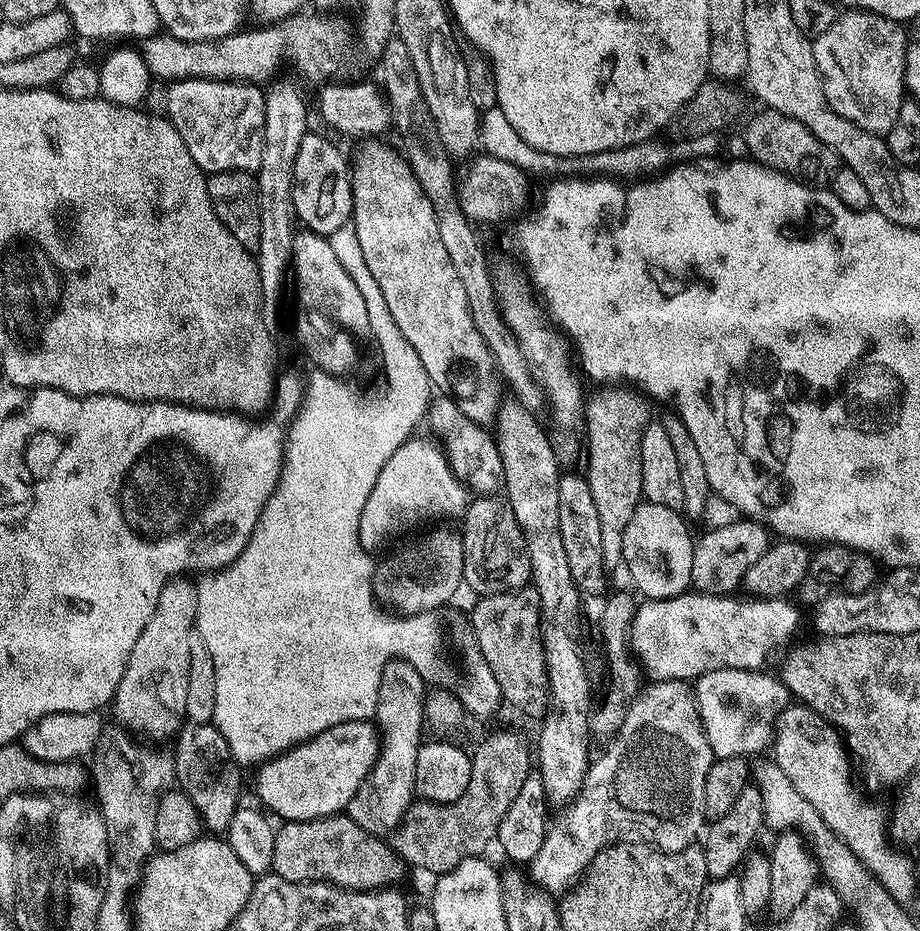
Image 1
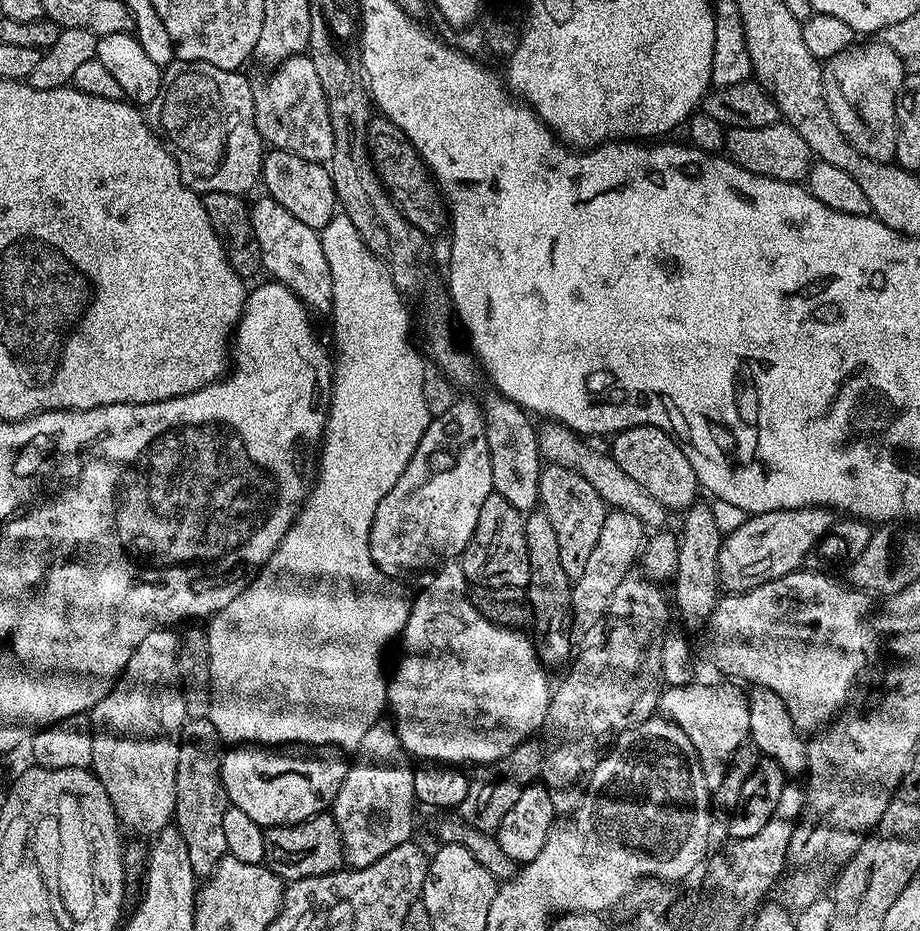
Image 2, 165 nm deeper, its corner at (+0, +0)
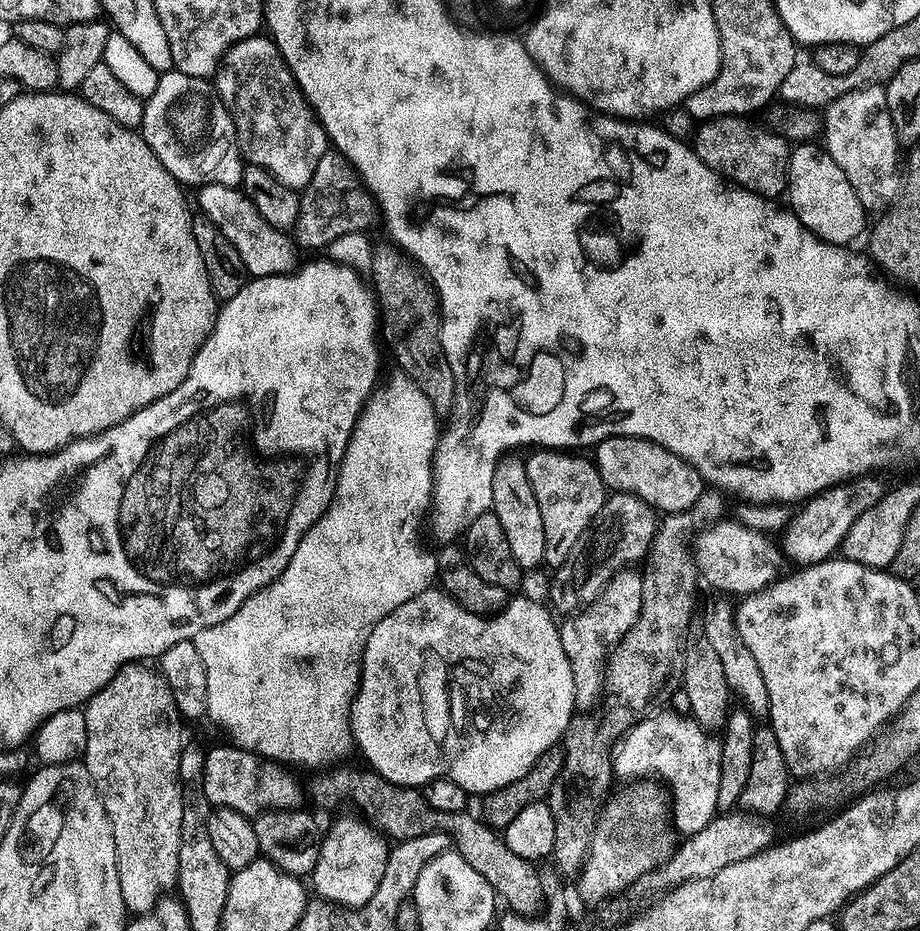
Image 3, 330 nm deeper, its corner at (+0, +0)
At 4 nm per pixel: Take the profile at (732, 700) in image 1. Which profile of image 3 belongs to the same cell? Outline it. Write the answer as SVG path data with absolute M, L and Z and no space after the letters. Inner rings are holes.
M665 708L660 712L653 711L635 724L631 730L621 739L615 749L612 766L617 777L626 778L629 774L636 772L646 772L650 768L662 770L668 778L672 778L674 786L677 788L678 800L678 820L684 829L702 830L709 824L713 816L717 815L716 803L718 802L718 774L722 766L721 741L716 740L711 731L705 730L687 715L675 712L671 708Z

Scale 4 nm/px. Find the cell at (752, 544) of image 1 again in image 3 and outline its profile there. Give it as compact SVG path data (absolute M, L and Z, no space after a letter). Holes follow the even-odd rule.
M875 475L862 476L859 480L849 480L843 486L828 488L825 492L819 492L811 500L803 501L801 510L797 516L793 515L783 529L784 544L782 540L782 551L789 561L793 560L796 566L807 566L817 564L829 559L832 552L841 547L858 514L866 514L874 502L884 497L885 485L880 485Z

